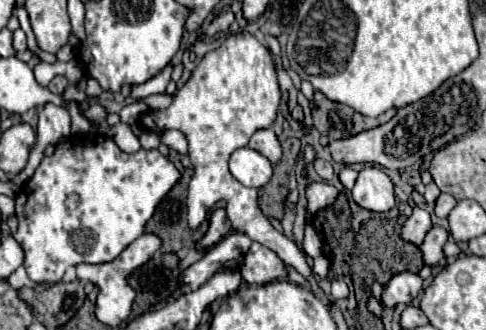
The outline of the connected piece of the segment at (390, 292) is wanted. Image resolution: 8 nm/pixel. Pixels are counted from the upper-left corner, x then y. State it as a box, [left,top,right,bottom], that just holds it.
[380,272,422,308]

